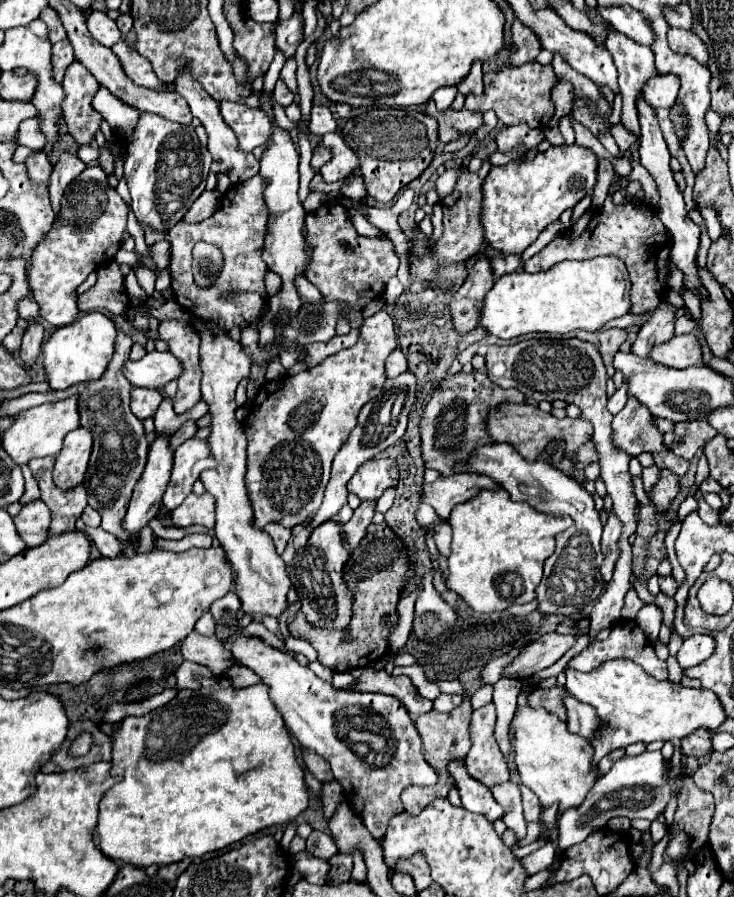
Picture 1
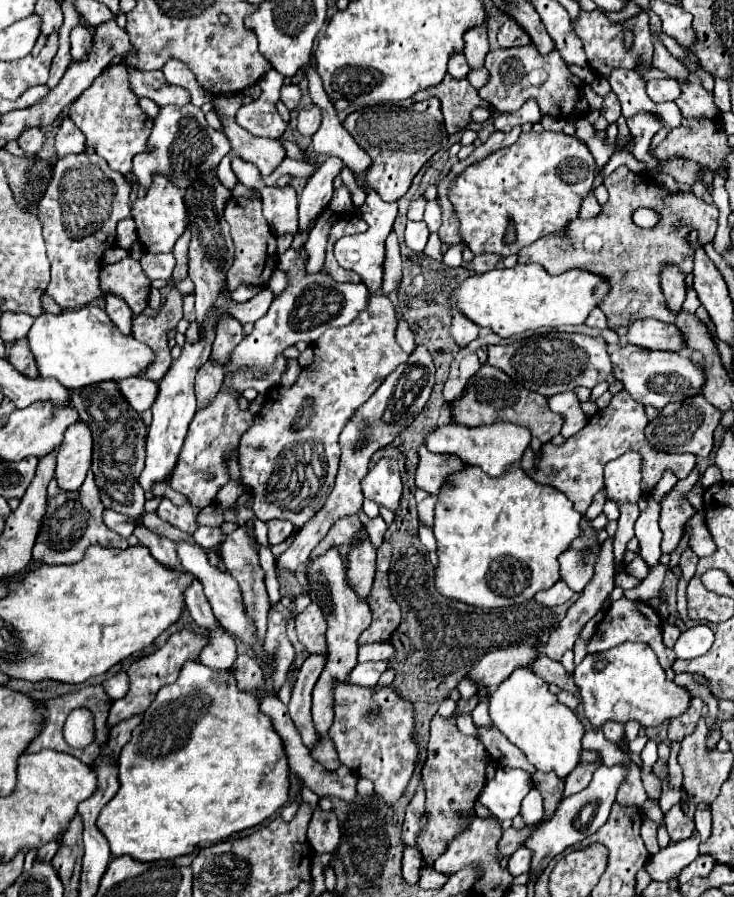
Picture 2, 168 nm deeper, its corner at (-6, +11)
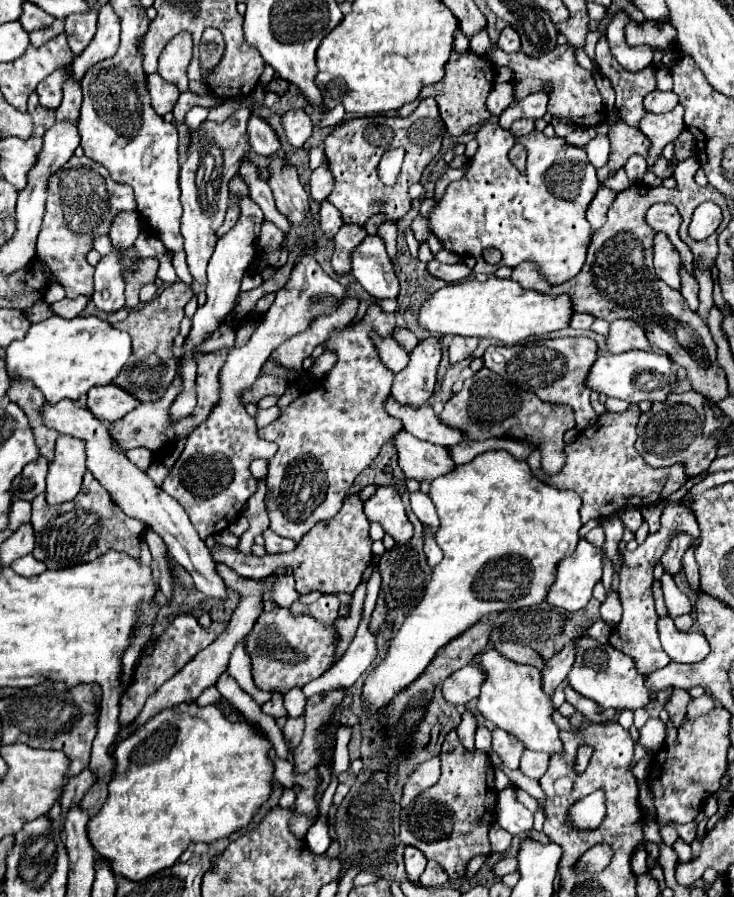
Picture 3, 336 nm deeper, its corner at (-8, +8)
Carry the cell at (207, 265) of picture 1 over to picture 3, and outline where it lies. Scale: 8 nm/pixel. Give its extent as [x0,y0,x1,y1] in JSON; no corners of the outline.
[180,106,250,286]

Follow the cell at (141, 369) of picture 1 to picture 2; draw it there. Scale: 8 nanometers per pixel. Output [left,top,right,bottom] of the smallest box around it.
[26,305,156,391]

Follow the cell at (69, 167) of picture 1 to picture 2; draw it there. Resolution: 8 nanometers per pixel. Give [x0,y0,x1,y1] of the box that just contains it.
[56,117,84,157]

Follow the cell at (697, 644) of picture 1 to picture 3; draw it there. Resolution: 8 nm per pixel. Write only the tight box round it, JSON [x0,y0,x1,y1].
[660,618,710,664]

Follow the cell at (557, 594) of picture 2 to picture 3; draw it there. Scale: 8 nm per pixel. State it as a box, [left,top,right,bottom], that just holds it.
[546,540,602,612]

